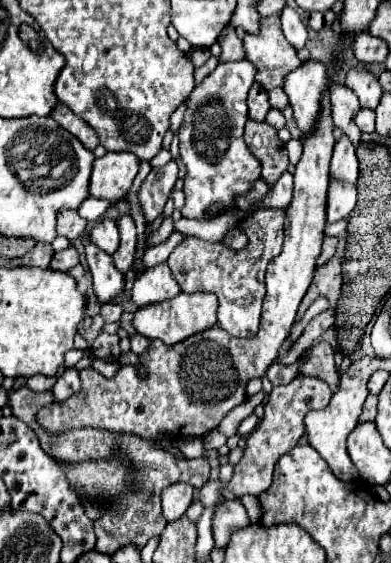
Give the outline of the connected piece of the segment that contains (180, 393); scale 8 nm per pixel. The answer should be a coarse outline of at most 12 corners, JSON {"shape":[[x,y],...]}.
{"shape":[[326,93],[294,171],[258,335],[150,341],[38,409],[160,445],[208,435],[290,335],[316,269],[336,143]]}

